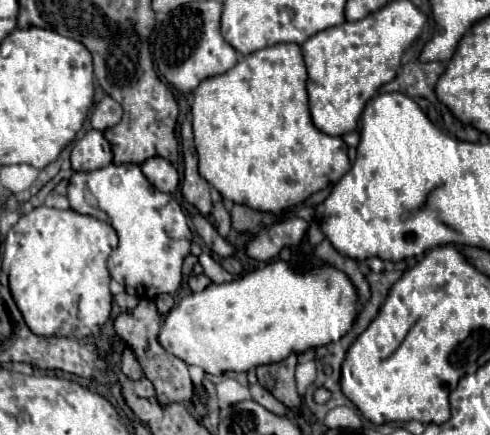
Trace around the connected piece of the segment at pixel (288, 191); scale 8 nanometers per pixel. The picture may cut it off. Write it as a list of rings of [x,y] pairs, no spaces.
[[[275,44],[245,56],[243,62],[235,64],[229,72],[203,80],[193,92],[195,102],[191,106],[191,116],[199,172],[223,198],[259,212],[281,214],[283,210],[305,202],[315,192],[335,184],[349,172],[351,162],[343,138],[323,134],[311,122],[306,82],[307,70],[301,48],[297,44]]]

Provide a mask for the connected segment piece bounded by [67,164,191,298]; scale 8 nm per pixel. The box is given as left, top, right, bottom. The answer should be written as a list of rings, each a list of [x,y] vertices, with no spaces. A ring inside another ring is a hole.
[[[109,164],[107,168],[89,174],[75,172],[69,180],[67,198],[71,202],[71,208],[79,214],[89,214],[101,220],[111,218],[111,226],[119,236],[119,246],[107,262],[113,280],[123,286],[131,286],[139,298],[155,298],[165,292],[173,294],[179,288],[183,258],[189,254],[191,244],[187,218],[171,194],[165,194],[149,184],[137,164]],[[85,184],[97,198],[97,206],[103,212],[85,202]]]

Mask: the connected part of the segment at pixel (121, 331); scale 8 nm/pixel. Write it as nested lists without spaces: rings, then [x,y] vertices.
[[[141,300],[137,304],[137,308],[133,308],[131,312],[123,312],[115,318],[115,332],[121,340],[127,342],[127,346],[135,352],[147,380],[151,380],[151,384],[155,386],[155,398],[161,406],[171,406],[175,402],[185,402],[191,398],[193,392],[193,382],[189,378],[187,372],[187,364],[181,362],[177,356],[167,354],[165,348],[159,344],[157,334],[159,334],[159,326],[161,326],[161,316],[157,312],[157,306],[153,300]]]

